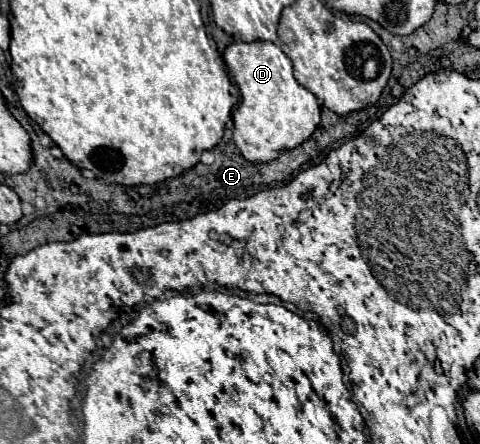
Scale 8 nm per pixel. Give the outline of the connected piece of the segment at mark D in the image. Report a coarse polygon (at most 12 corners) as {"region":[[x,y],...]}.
{"region":[[233,42],[241,90],[233,142],[275,160],[317,128],[321,106],[273,42]]}

